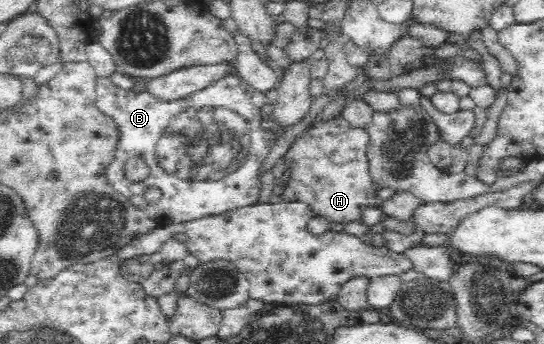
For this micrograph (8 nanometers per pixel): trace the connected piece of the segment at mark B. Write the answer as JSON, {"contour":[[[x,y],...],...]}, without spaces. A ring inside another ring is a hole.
{"contour":[[[228,72],[227,75],[212,80],[200,91],[174,101],[162,101],[148,90],[123,90],[118,88],[110,77],[97,77],[95,92],[97,108],[112,119],[115,129],[118,129],[119,143],[116,145],[115,159],[106,171],[108,182],[117,193],[124,195],[133,207],[154,219],[157,227],[212,218],[214,215],[222,215],[250,204],[259,204],[260,171],[275,141],[272,140],[272,130],[264,130],[260,126],[265,117],[252,103],[255,89],[239,74]],[[132,157],[142,158],[150,170],[150,175],[139,183],[126,179],[123,171],[124,165]],[[152,186],[162,191],[162,199],[157,204],[147,204],[143,197],[144,191]]]}

